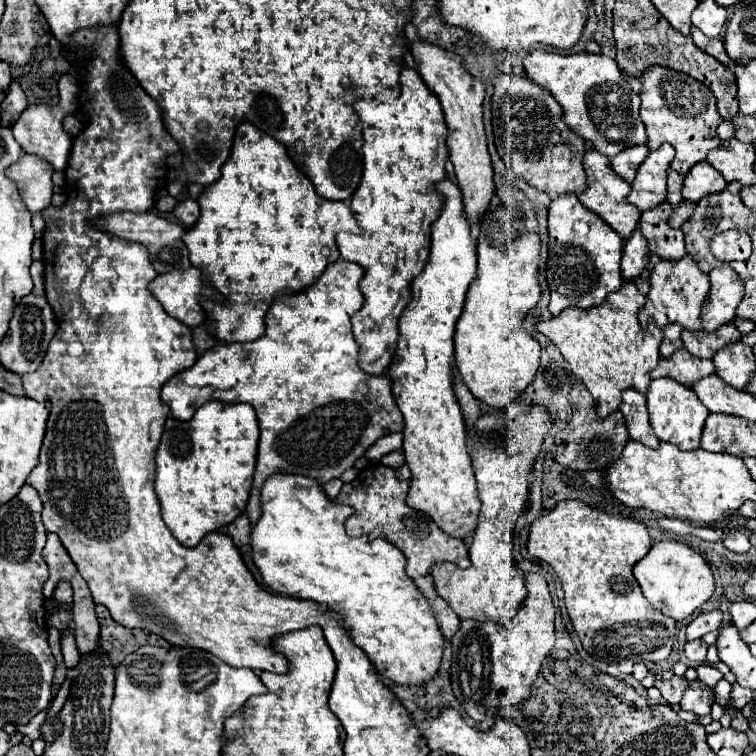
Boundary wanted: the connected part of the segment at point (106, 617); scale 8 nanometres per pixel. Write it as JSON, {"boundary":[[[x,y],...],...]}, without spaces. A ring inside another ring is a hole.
{"boundary":[[[102,605],[96,607],[96,615],[100,619],[100,643],[104,649],[110,649],[114,665],[120,665],[128,653],[142,645],[162,645],[170,647],[162,637],[146,631],[146,629],[128,629],[122,627],[120,623],[112,621],[110,613],[102,609]]]}

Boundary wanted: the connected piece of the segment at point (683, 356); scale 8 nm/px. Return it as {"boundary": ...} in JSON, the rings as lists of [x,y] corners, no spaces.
{"boundary":[[[684,347],[678,349],[672,357],[668,359],[660,359],[658,367],[650,373],[652,379],[658,377],[670,377],[686,387],[692,387],[698,379],[702,377],[710,377],[714,375],[714,363],[710,359],[696,359],[694,355],[690,355]]]}

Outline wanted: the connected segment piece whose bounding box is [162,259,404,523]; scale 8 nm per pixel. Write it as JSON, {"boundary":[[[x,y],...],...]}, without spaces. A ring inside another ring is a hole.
{"boundary":[[[336,259],[326,267],[318,283],[312,287],[274,299],[266,313],[266,333],[260,339],[250,343],[216,343],[190,369],[186,369],[186,373],[178,373],[178,377],[174,377],[174,381],[166,383],[162,389],[162,401],[170,405],[172,417],[180,421],[188,421],[194,415],[194,409],[210,399],[220,399],[226,403],[250,403],[254,407],[260,423],[260,443],[254,483],[246,505],[246,515],[252,523],[258,521],[258,493],[262,481],[270,473],[282,469],[288,473],[314,477],[318,483],[326,483],[350,469],[356,459],[360,459],[380,437],[400,433],[404,429],[404,417],[392,397],[390,377],[386,373],[370,375],[362,371],[358,363],[360,345],[354,341],[350,319],[364,305],[364,295],[358,289],[362,277],[364,269],[360,265]],[[372,405],[380,405],[384,413],[388,411],[388,417],[382,417],[384,413],[374,411]]]}

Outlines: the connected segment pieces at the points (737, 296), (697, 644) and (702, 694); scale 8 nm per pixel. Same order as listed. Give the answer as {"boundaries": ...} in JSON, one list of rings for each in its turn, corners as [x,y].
{"boundaries":[[[[722,265],[708,273],[710,305],[706,307],[704,331],[716,331],[720,325],[734,321],[736,307],[744,297],[744,283],[730,265]]],[[[694,639],[694,641],[686,641],[684,645],[684,655],[690,659],[690,661],[696,661],[696,663],[702,663],[706,659],[706,643],[702,639]]],[[[700,679],[690,681],[688,689],[684,691],[684,695],[680,699],[680,707],[684,711],[692,711],[692,713],[696,713],[700,717],[710,715],[712,703],[714,703],[714,691],[712,691],[712,687],[708,687]]]]}

